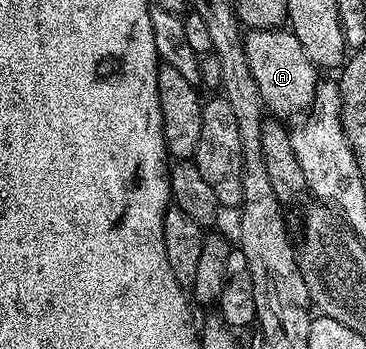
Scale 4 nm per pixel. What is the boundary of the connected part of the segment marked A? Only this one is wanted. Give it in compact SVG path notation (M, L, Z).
M287 28L253 29L243 38L246 63L250 65L250 75L258 85L265 110L272 109L277 118L288 119L291 113L303 114L311 110L316 99L318 84L317 66L302 51L302 43Z

